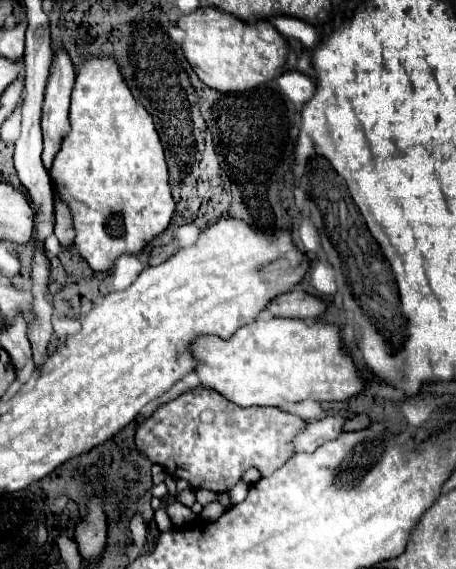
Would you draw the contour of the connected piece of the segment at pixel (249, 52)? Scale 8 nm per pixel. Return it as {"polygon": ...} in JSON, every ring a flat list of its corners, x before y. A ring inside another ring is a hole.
{"polygon":[[199,7,195,13,181,17,177,25,185,31,181,47,189,65,205,85,217,91,247,91,283,73,283,65,287,61,287,43,271,21,259,19,249,23,225,11,217,11,215,7],[273,55,277,57,277,73]]}

